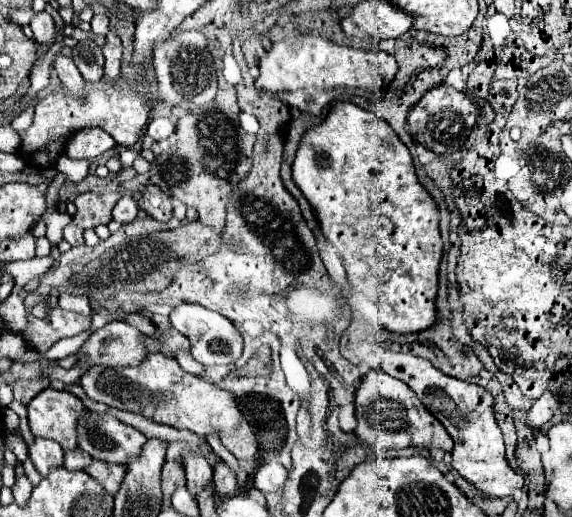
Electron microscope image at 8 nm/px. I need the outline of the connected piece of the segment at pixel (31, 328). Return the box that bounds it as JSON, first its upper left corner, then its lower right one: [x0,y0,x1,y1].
[20,304,92,354]

